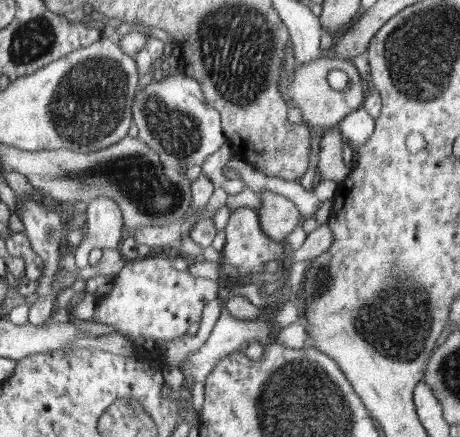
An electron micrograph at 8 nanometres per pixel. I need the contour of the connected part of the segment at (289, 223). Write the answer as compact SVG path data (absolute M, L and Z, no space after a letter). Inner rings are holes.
M262 191L258 197L261 199L258 213L262 230L275 241L287 238L299 226L301 214L297 212L297 204L274 191Z

